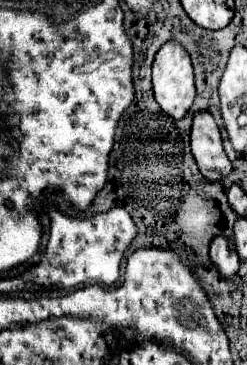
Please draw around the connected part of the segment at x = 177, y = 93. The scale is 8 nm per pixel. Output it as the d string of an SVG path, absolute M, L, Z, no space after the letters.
M168 41L160 47L152 65L152 85L160 109L180 121L196 97L192 63L180 43Z

